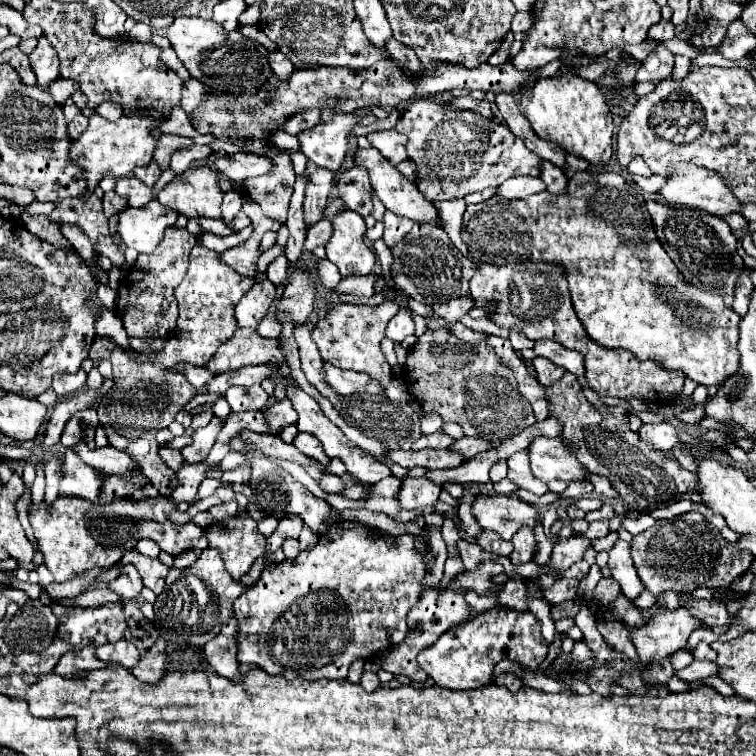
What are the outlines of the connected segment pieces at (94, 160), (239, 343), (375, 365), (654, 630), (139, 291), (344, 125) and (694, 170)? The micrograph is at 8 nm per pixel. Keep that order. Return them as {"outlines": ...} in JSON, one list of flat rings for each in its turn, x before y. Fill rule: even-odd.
{"outlines":[[[138,112,134,116,124,114,116,122,108,122,108,120,100,118,98,114,90,116,86,130,80,134,78,140,72,140,72,144,70,144,72,162,80,164,80,168,84,168,84,178,86,178,90,190,94,190,104,176,112,176,118,180,118,178,130,176,130,172,134,168,150,164,152,152,156,148,156,140,148,134,148,130,152,126,158,126,160,118,162,118,156,112,152,112,152,116,154,118,148,118,146,112]],[[238,328,232,340,224,342,218,348,216,356,212,356,208,364,204,364,204,368,212,374,220,374,250,364,264,364,268,360,284,362,284,356,278,350,278,340,260,338,252,328]],[[386,300,382,304,370,306,370,304,332,304,324,318,318,320,316,328,312,330,312,340,316,342,320,356,324,362,330,362,336,368,346,368,354,372,366,372,370,378,380,382,382,388,386,388,394,374,390,364,386,362,380,344,384,338,386,324,390,318,398,312,398,304,392,300]],[[684,608,664,610,662,614,650,616,642,626,632,628,632,642,640,662,650,664,684,648,690,632,698,626,700,620,690,616]],[[168,228,164,240,152,254,140,254,136,264,130,266,126,278,118,288,118,312,122,310,121,320,128,336,146,340,148,336,168,336,170,330,176,326,178,304,174,298,174,288,186,274,188,268,188,254,196,244,196,236,188,234,186,230]],[[370,108,352,114,336,114,330,124,318,124,296,134,302,154,326,170,338,170,348,150,348,134,356,126,356,116,368,114]],[[680,164,676,172,668,176,668,182,660,190,660,194,664,194,664,198,672,204,678,204,678,206,684,204,688,208,698,208,698,210,710,212,712,216,720,216,720,218,732,212,740,212,744,208,744,204,736,200,736,196,732,196,732,188,724,184,724,178,718,172,710,172,710,170,692,166,692,164]]]}

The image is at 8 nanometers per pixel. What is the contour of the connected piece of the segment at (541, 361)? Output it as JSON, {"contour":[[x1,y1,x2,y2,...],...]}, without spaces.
{"contour":[[536,356,536,358,532,360,532,364,534,364,536,372,538,372,538,382,544,384,544,386,550,386,552,382,560,380,560,378,564,376,564,372,566,372,566,368,556,366,554,362,550,362,550,360,544,358,544,356]]}

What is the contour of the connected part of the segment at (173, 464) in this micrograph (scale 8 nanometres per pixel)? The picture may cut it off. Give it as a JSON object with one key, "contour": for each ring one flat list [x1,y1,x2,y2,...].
{"contour":[[166,448,166,450,160,450,160,456,162,456,162,460,166,460,166,464,168,464,174,472,178,472,178,470,182,468,182,456,180,456,178,450]]}

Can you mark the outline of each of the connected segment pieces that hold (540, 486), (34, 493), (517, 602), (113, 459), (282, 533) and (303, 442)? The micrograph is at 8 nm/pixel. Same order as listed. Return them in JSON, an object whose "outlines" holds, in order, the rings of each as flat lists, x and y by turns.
{"outlines":[[[520,450,520,452,516,452,514,456,508,458,508,478,510,478,514,484,518,484,520,488,526,488,526,490,530,490,530,492,534,492,534,494,538,494,538,496,542,496,542,494,548,492,546,482,538,480,538,478,532,474,532,470,530,470,530,460,528,460,526,450]],[[36,471,36,478,31,488,31,504,37,506,44,501,45,476,44,471]],[[508,580,508,584,496,592,496,608,512,608,518,612,528,610,528,598,526,598,526,586,520,580]],[[78,442,72,446,72,450,76,452,76,456,80,456,88,466,106,472,106,474,130,474,130,472,138,472,140,466,136,460,132,460,132,456,128,452,122,452,118,448,114,448,112,444,106,444,102,448,88,448,88,444]],[[284,516,280,520,280,526,276,528,276,532,272,536,268,536,266,550,276,552,286,538,298,538,302,528,304,528,304,524,300,524,300,516]],[[298,432,298,436,294,438,294,446,306,454,308,458,314,458,314,462,322,464,322,466,328,466,330,458,324,454,324,450,320,448,320,440,316,440,316,436,308,434,308,432]]]}

